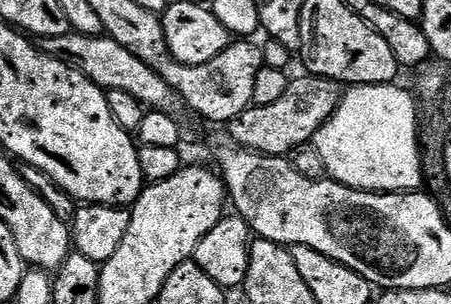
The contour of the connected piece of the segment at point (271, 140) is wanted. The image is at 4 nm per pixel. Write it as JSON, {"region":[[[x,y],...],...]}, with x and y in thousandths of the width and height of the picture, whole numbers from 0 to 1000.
{"region":[[[667,247],[645,263],[639,299],[612,339],[563,345],[545,359],[521,398],[508,401],[508,447],[528,477],[561,490],[568,503],[590,503],[599,516],[634,516],[656,484],[683,477],[710,431],[710,418],[745,365],[758,336],[761,283],[747,266],[716,253]]]}

